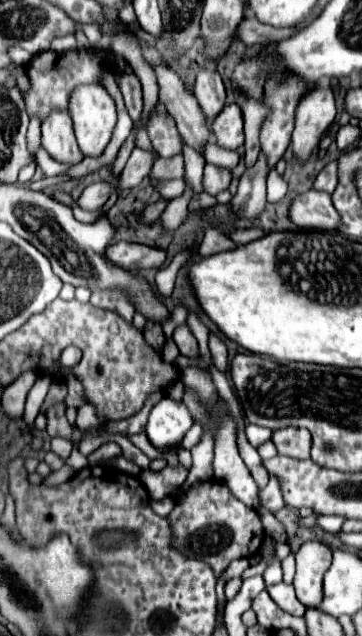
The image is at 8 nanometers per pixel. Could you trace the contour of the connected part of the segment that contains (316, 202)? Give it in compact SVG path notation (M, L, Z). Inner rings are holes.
M314 189L294 199L290 207L290 219L300 227L314 229L336 229L340 225L340 215L332 205L330 195Z

